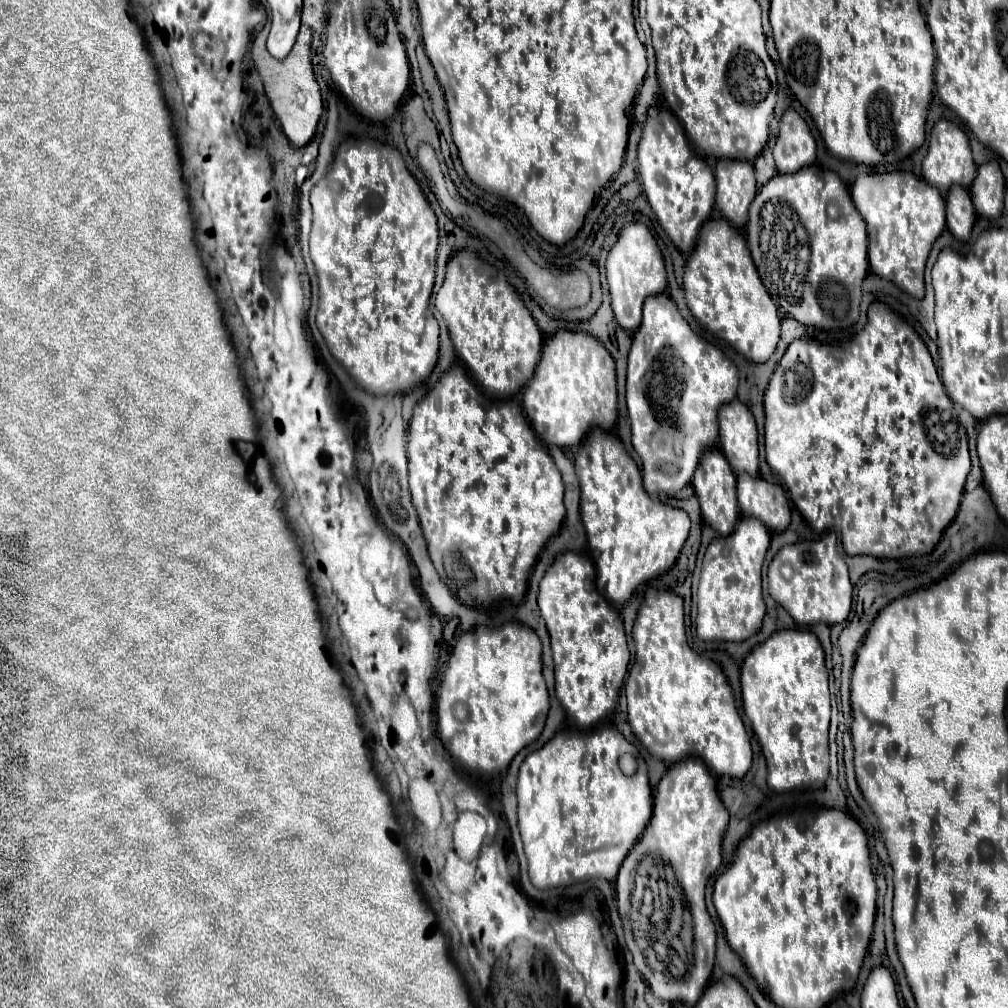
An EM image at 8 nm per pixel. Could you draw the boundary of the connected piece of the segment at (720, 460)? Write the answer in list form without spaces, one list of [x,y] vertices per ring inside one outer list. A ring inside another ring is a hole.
[[[714,447],[702,453],[700,465],[692,479],[692,487],[700,501],[704,521],[724,537],[732,535],[732,529],[740,519],[740,507],[736,505],[736,475],[732,473],[732,467],[728,465],[728,461],[724,461],[724,453],[720,453],[720,449]]]

